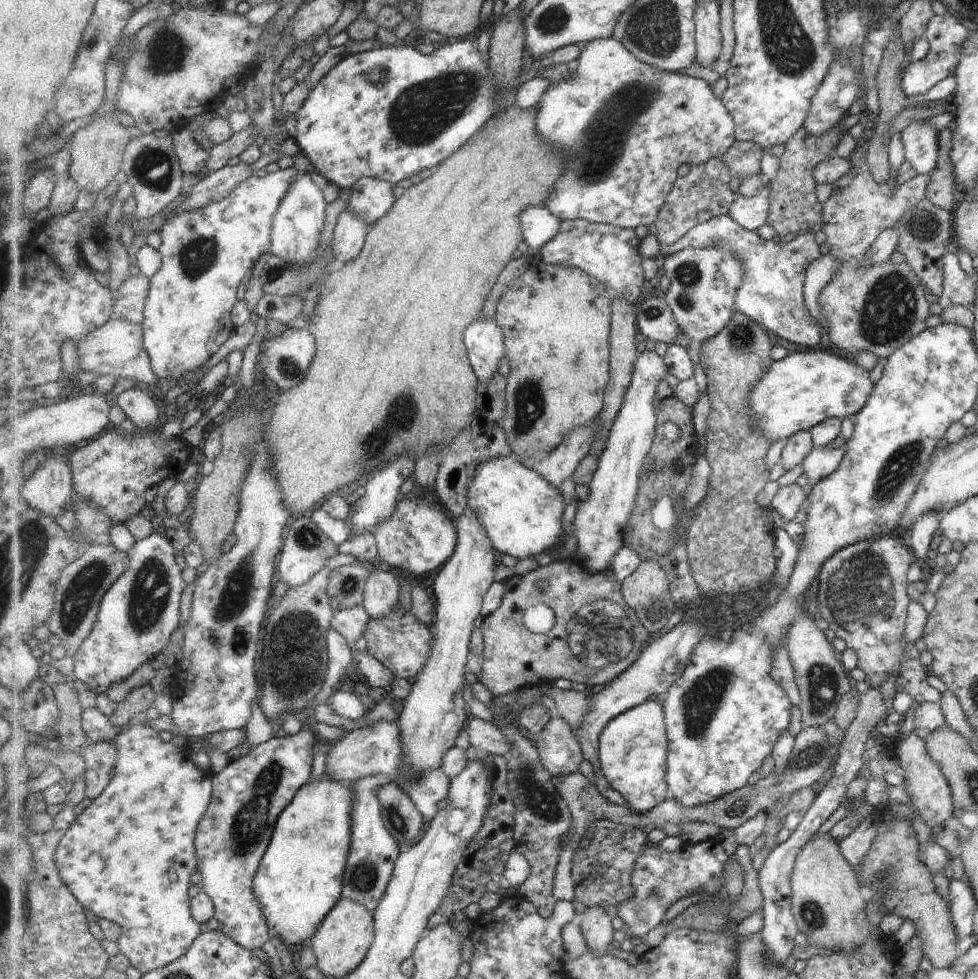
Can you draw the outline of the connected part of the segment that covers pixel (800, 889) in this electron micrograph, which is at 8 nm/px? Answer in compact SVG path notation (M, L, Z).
M827 833L820 835L815 835L811 837L802 847L798 857L796 858L796 863L794 866L794 871L792 872L792 911L794 912L795 920L797 921L800 932L807 936L807 944L819 945L820 947L827 947L828 949L835 951L852 951L858 947L859 943L864 943L865 939L870 939L871 937L881 936L879 928L875 925L870 925L866 919L866 902L863 896L863 890L861 886L858 885L856 881L852 867L848 864L848 861L841 856L840 850L838 849L839 844L833 841L832 837L829 837Z

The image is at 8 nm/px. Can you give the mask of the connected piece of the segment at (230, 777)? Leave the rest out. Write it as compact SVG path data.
M332 626L328 630L329 668L328 676L320 696L312 703L310 711L304 714L304 729L296 735L286 735L281 738L272 738L269 742L256 746L253 752L244 759L231 761L220 772L212 774L214 786L213 800L201 819L199 830L196 834L196 853L198 871L202 875L201 890L205 891L216 906L216 916L221 923L222 931L237 941L242 947L250 951L258 952L259 947L272 940L270 928L264 917L260 901L256 892L253 892L253 881L261 859L268 849L279 815L296 798L297 791L311 782L311 770L313 770L313 746L320 740L313 727L311 711L320 704L327 703L327 699L335 692L335 686L343 678L343 674L349 674L353 667L353 654L351 654L348 640Z

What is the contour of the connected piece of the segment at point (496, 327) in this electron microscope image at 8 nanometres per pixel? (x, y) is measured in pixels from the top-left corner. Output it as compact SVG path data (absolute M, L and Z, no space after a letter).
M481 317L469 326L464 334L465 346L468 348L468 357L470 358L473 370L476 372L481 383L491 383L499 370L499 364L503 356L507 354L507 348L504 341L504 332L495 317L483 320Z

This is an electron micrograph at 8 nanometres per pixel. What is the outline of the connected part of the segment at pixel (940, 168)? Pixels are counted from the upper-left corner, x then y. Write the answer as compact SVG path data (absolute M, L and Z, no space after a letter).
M953 123L947 128L940 130L937 135L938 155L935 168L930 172L924 198L929 199L936 207L946 210L951 215L957 203L953 200L952 168L948 161L948 150L950 149L951 129Z

